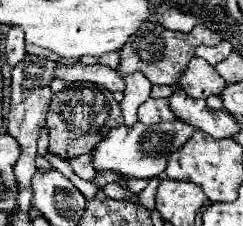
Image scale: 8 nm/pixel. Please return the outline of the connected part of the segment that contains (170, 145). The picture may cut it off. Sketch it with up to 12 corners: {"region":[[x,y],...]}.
{"region":[[184,120],[118,126],[94,170],[154,178],[196,128]]}

